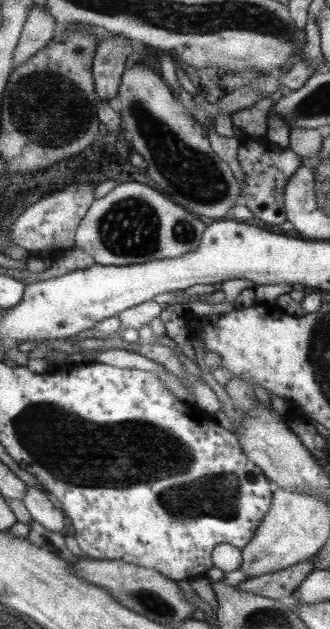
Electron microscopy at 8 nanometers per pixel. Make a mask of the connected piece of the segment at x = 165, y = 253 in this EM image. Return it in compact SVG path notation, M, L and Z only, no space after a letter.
M119 183L109 194L94 199L75 232L75 247L83 249L101 265L135 265L169 259L193 251L206 224L185 207L171 201L154 184Z

